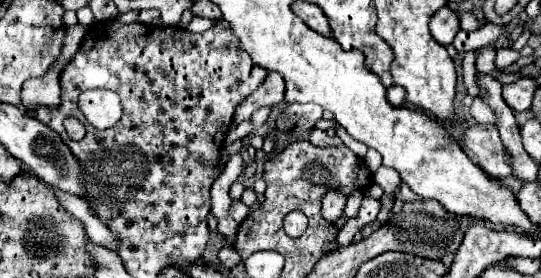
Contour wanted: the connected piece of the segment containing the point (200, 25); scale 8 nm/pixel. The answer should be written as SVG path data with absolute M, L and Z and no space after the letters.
M193 16L189 24L182 24L178 22L178 27L188 30L190 32L202 33L211 28L216 23L216 20L203 18L200 16Z

